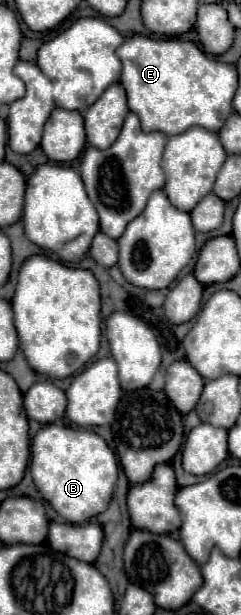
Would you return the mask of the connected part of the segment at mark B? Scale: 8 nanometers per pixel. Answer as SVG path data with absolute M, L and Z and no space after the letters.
M64 424L42 426L32 438L32 478L44 500L68 522L82 524L102 514L118 480L118 460L102 436Z

